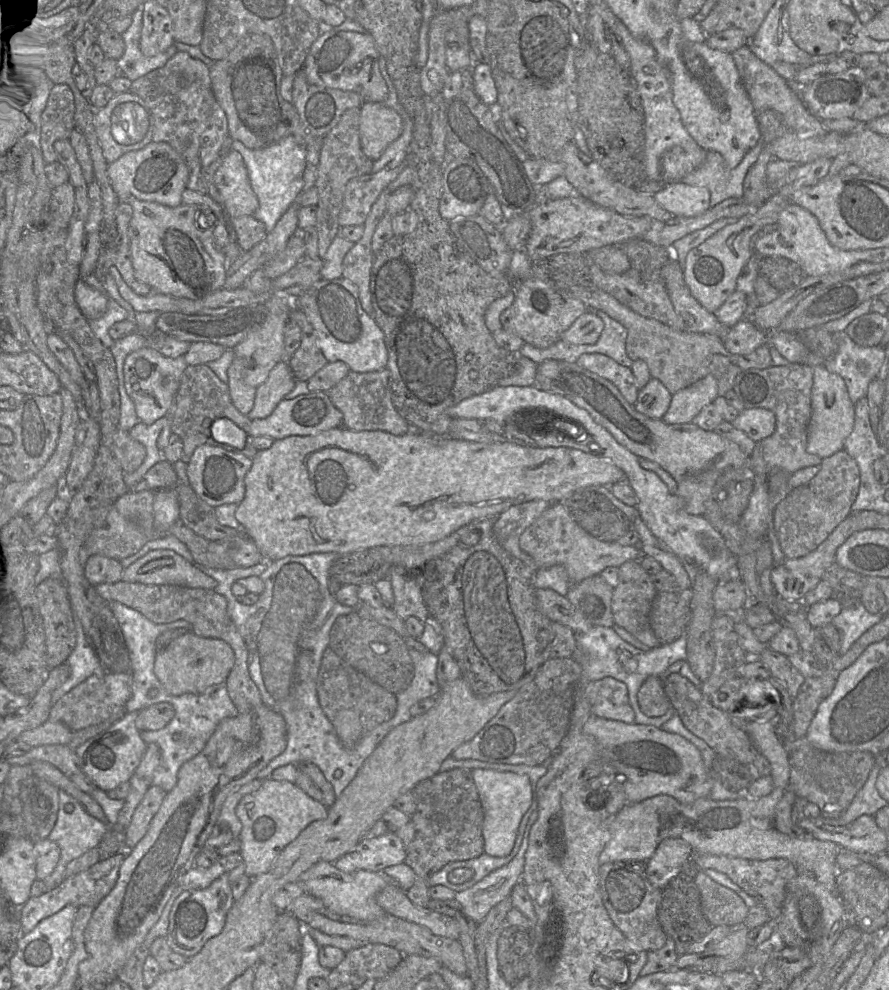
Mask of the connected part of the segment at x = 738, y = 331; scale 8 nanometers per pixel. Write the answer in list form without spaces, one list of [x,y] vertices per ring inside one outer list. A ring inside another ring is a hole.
[[[742,319],[723,337],[725,348],[736,355],[747,355],[768,343],[768,334],[751,320]]]

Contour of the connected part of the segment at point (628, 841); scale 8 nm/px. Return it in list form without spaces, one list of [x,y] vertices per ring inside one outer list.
[[[775,720],[751,721],[745,726],[745,731],[751,737],[760,754],[771,764],[771,776],[774,781],[774,790],[771,794],[760,798],[749,796],[737,800],[712,800],[709,797],[701,798],[690,804],[683,804],[669,795],[657,795],[635,804],[626,804],[608,821],[609,839],[599,855],[601,864],[620,861],[647,862],[655,853],[658,845],[667,838],[681,838],[688,842],[696,853],[737,857],[749,860],[768,860],[782,858],[792,862],[799,872],[809,873],[816,880],[832,891],[836,891],[836,876],[838,868],[836,858],[841,851],[840,846],[831,842],[806,835],[804,838],[795,838],[779,832],[775,826],[775,811],[789,786],[790,765],[788,754],[782,740],[775,731]]]

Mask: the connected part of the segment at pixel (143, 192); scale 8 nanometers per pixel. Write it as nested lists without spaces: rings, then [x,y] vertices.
[[[151,141],[143,148],[127,152],[109,163],[107,175],[119,202],[135,198],[174,208],[182,204],[182,192],[187,188],[189,170],[182,156],[168,143]]]

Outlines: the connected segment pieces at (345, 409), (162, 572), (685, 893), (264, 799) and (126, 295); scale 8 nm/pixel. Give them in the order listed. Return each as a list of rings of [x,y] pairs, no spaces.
[[[390,371],[349,373],[328,392],[332,404],[343,414],[343,423],[353,431],[380,430],[393,435],[404,435],[411,431],[410,425],[395,408],[390,390]]]
[[[152,550],[124,569],[122,580],[146,585],[214,589],[217,582],[172,550]]]
[[[680,873],[661,891],[658,920],[667,937],[674,940],[679,956],[686,954],[689,946],[702,939],[712,927],[703,914],[700,891],[693,878]]]
[[[265,779],[260,788],[245,795],[236,808],[236,814],[242,822],[239,839],[241,855],[246,866],[245,874],[250,878],[267,873],[278,855],[292,843],[312,822],[325,819],[328,809],[305,793],[296,783],[287,780]]]
[[[112,265],[109,274],[115,281],[120,296],[127,301],[135,312],[178,312],[178,299],[167,295],[151,292],[146,296],[136,294],[122,279],[117,268]]]

